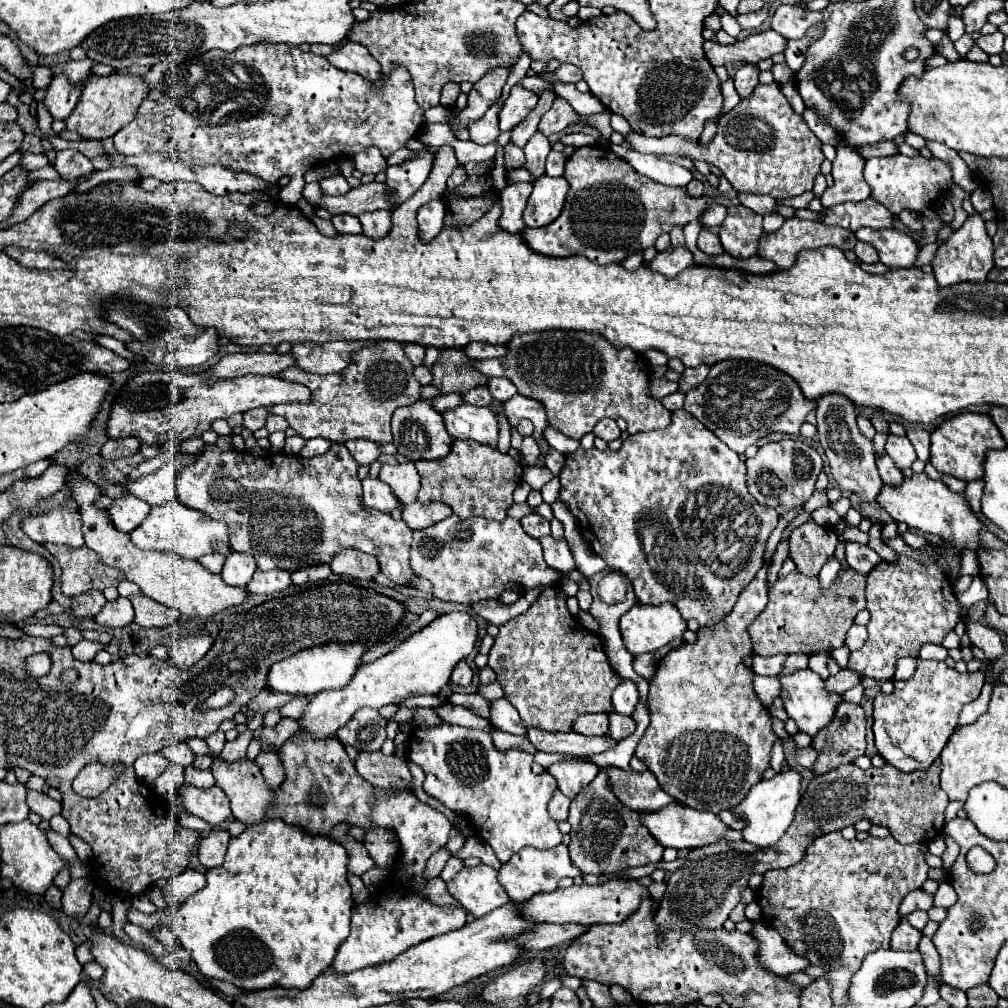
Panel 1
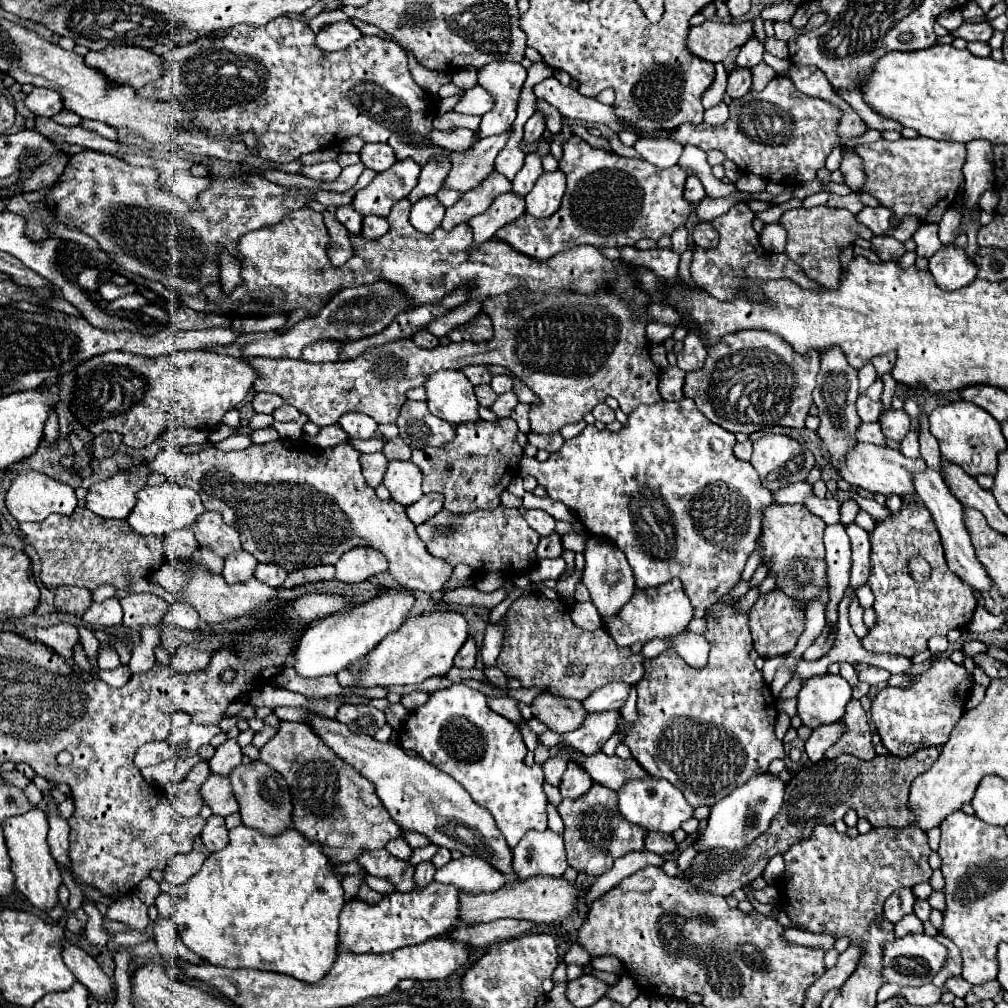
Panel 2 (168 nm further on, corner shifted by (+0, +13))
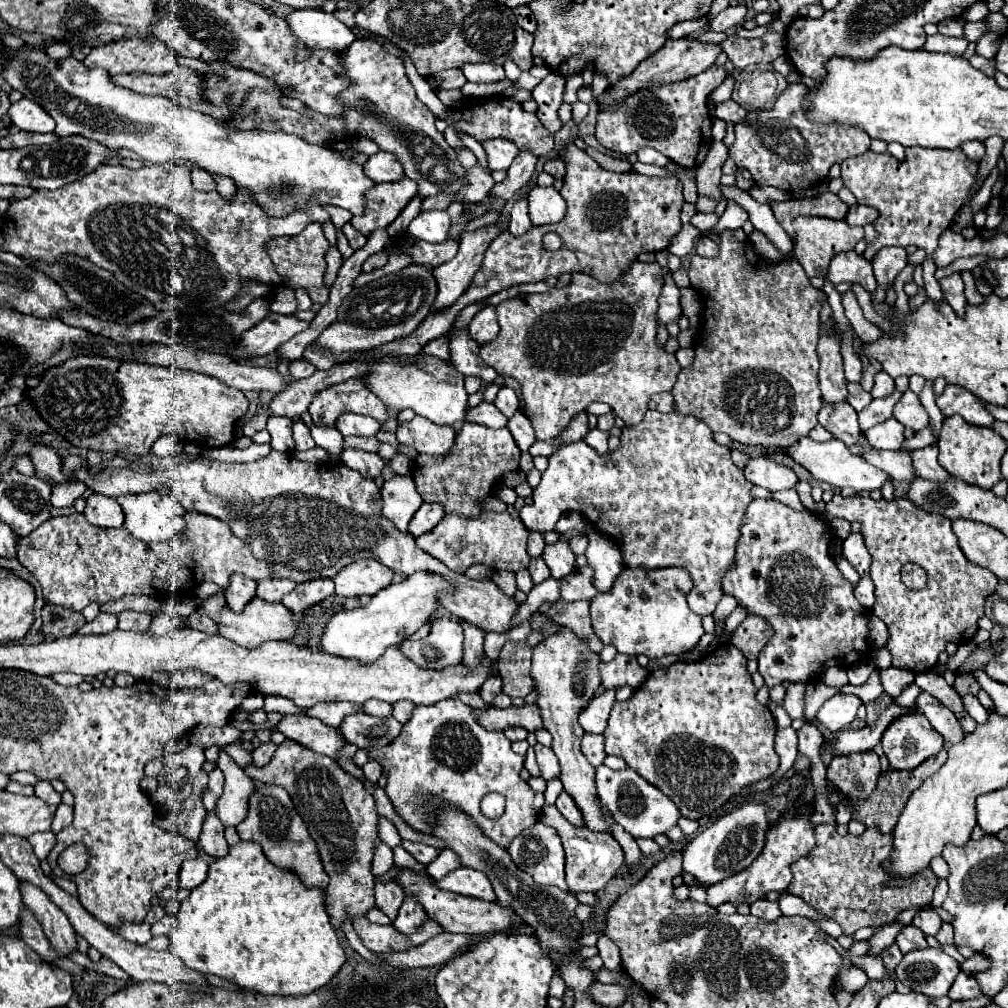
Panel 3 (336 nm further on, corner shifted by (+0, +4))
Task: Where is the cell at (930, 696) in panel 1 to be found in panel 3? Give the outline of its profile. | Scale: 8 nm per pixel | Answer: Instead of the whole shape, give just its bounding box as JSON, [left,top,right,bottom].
[881,710,945,770]

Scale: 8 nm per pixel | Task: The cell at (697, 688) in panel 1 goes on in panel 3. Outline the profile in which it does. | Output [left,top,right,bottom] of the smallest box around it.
[605,646,779,820]

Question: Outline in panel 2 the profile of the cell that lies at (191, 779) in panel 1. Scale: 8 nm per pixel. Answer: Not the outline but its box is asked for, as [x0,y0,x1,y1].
[167,761,211,817]

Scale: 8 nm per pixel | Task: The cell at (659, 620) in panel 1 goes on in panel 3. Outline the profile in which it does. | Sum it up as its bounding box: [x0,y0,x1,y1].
[591,568,705,658]

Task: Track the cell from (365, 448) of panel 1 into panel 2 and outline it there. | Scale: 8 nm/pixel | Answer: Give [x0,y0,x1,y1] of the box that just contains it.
[339,413,377,439]

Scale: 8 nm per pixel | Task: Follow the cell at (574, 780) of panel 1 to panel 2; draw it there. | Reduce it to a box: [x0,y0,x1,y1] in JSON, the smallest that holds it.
[559,761,593,799]

